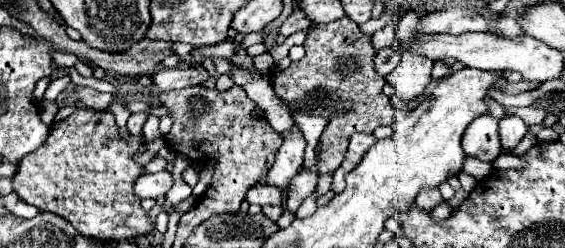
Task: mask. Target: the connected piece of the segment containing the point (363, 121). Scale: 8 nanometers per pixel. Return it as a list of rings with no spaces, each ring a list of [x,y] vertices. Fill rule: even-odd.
[[[343,17],[335,23],[315,23],[303,43],[307,55],[301,61],[291,63],[285,71],[273,77],[275,95],[291,109],[303,111],[307,115],[321,115],[329,119],[321,135],[321,155],[319,155],[319,173],[333,173],[347,151],[347,143],[353,133],[373,133],[381,125],[391,125],[395,109],[389,97],[381,91],[387,83],[381,75],[373,71],[373,45],[371,37],[365,37],[359,31],[359,25]],[[335,59],[355,61],[359,59],[359,75],[341,77],[335,73]],[[343,109],[351,109],[345,115],[337,115]]]

